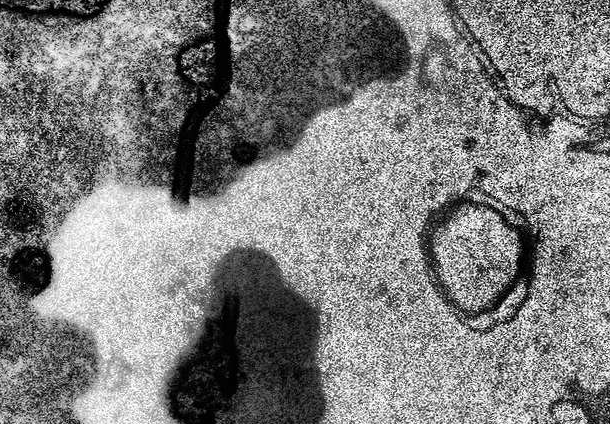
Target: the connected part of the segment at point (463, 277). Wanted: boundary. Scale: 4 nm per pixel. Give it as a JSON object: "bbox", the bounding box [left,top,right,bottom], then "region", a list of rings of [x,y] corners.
{"bbox":[428,200,526,315],"region":[[[476,200],[451,207],[433,225],[428,242],[434,277],[440,289],[449,303],[465,315],[490,309],[515,284],[526,262],[525,235],[521,231],[520,235],[495,205],[472,201]]]}

